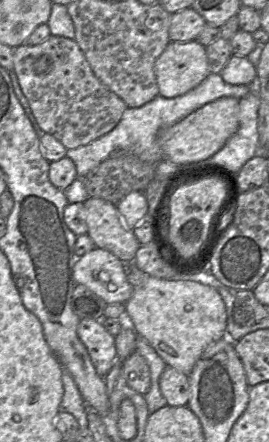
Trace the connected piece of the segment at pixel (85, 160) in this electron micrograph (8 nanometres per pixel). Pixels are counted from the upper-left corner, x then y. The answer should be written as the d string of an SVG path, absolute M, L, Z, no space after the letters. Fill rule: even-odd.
M210 73L198 86L184 95L166 98L159 94L143 106L127 107L118 124L110 132L86 145L67 149L66 156L75 163L77 176L81 179L114 153L130 153L144 162L156 164L164 159L157 143L157 136L162 128L177 123L193 111L219 98L241 99L251 91L250 85L232 85L225 82L219 73Z

